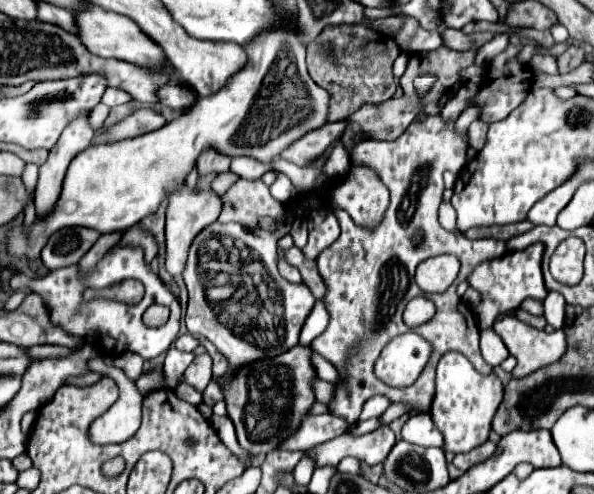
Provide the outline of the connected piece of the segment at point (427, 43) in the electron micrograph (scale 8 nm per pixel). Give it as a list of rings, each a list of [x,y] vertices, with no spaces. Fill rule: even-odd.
[[[405,16],[405,26],[395,36],[395,42],[401,46],[401,50],[407,52],[431,52],[443,46],[443,38],[439,32],[423,30],[419,22],[411,16]]]

